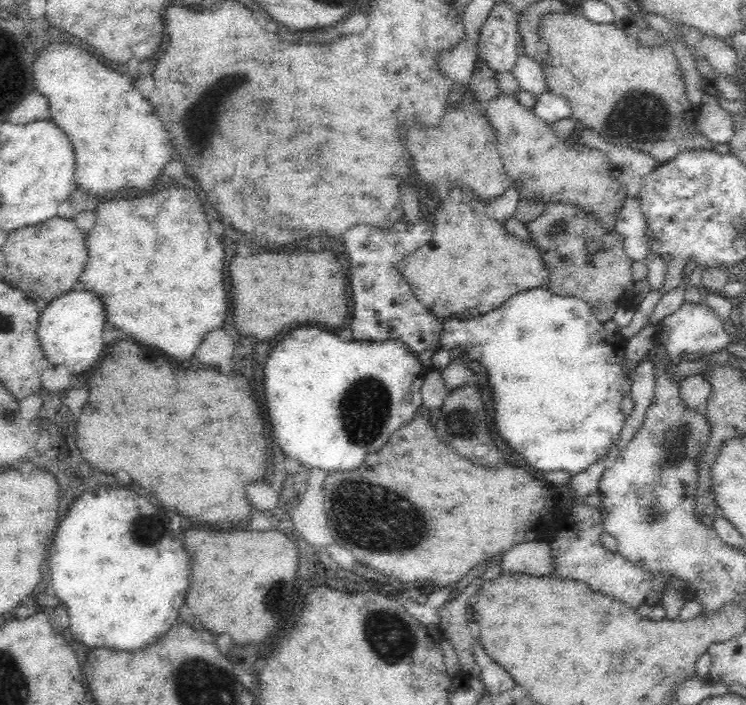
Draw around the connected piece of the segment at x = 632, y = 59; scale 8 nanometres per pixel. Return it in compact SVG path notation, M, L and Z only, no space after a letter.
M582 12L580 13L548 13L541 17L540 24L538 25L539 34L541 35L541 40L544 44L548 45L548 50L550 50L550 59L548 64L543 68L546 84L548 88L549 95L562 95L566 102L571 106L572 112L571 116L575 121L580 121L582 126L585 128L590 128L599 135L604 136L606 140L611 141L613 145L632 148L634 150L642 151L646 154L652 155L659 163L664 163L666 161L672 160L677 154L684 152L690 148L692 149L704 149L712 150L715 143L708 140L701 132L697 126L697 114L698 106L692 102L687 97L686 93L686 83L685 75L680 69L680 65L674 56L671 47L666 47L666 45L661 47L644 47L638 45L638 41L634 36L628 35L623 24L596 24L590 22Z

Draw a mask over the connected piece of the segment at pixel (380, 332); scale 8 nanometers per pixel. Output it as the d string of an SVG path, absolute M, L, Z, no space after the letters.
M420 219L420 222L406 223L406 220L396 223L396 228L392 230L376 230L370 226L352 226L352 230L348 230L348 234L344 234L344 244L346 244L346 252L350 256L350 282L352 282L352 290L354 296L352 300L356 300L356 310L354 310L354 318L350 320L350 330L355 341L376 342L376 341L402 341L413 353L424 352L424 350L435 349L438 345L440 332L443 332L444 323L430 310L428 310L412 293L412 289L406 279L402 276L399 264L403 258L415 253L424 242L428 242L430 232L428 226L424 226L428 222Z

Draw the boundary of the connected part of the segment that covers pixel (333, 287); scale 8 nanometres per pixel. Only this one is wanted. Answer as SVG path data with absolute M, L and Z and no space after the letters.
M330 250L320 254L312 252L264 252L254 256L234 256L228 266L230 272L230 292L232 292L232 306L234 306L234 324L242 336L256 336L258 340L266 342L276 338L282 332L288 332L294 326L304 324L324 324L328 328L338 328L348 318L348 298L346 298L346 276L342 272L340 262Z

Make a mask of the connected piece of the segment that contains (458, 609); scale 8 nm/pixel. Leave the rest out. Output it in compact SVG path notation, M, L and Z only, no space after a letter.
M499 563L489 568L480 576L469 579L469 585L455 598L446 601L439 609L443 638L448 638L454 645L459 657L459 665L462 670L478 679L481 676L481 666L476 662L474 657L474 648L478 643L478 633L472 634L469 618L471 611L467 609L467 604L476 595L478 587L490 578L496 578L501 570Z

